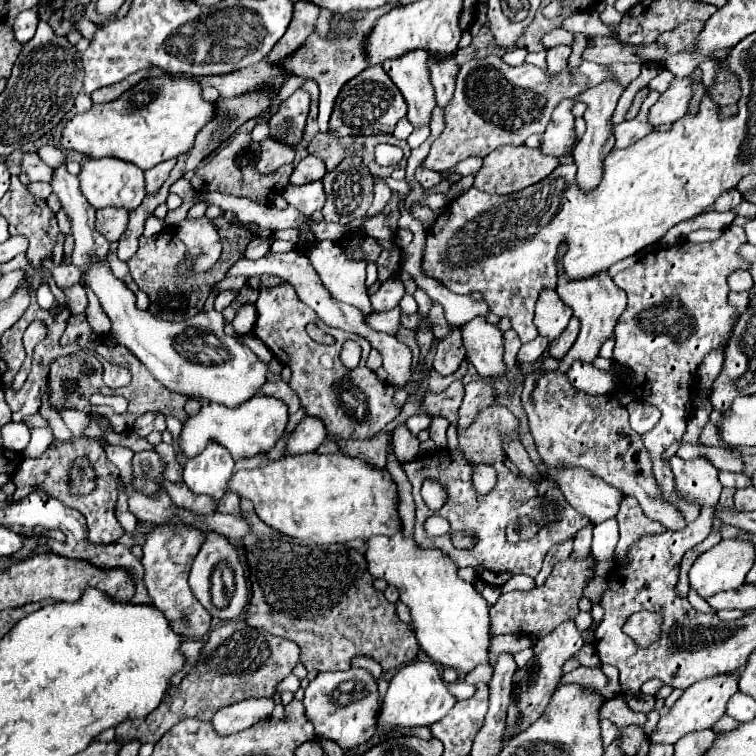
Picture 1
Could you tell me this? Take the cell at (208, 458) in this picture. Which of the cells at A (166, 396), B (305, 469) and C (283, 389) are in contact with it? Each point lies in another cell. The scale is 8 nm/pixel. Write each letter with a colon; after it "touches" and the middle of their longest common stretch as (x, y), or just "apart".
A: apart
B: touches (228, 482)
C: apart

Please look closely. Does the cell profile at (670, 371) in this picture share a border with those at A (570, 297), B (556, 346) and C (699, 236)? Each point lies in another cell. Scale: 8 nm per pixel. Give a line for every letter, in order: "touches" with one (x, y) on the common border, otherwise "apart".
A: touches (626, 303)
B: apart
C: touches (704, 241)

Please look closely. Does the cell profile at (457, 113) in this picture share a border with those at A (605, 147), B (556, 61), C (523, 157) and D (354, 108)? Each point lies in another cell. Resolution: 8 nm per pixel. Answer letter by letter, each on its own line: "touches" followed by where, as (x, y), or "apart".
A: touches (602, 83)
B: touches (556, 73)
C: touches (501, 146)
D: apart

